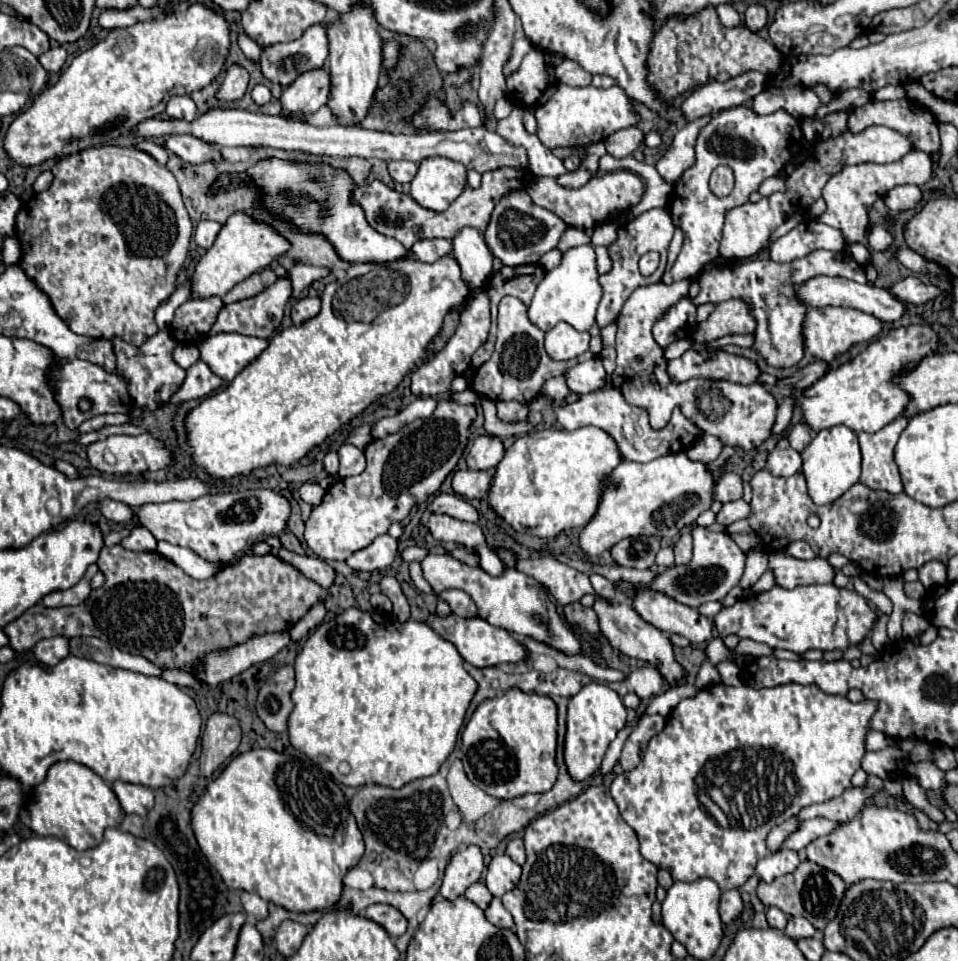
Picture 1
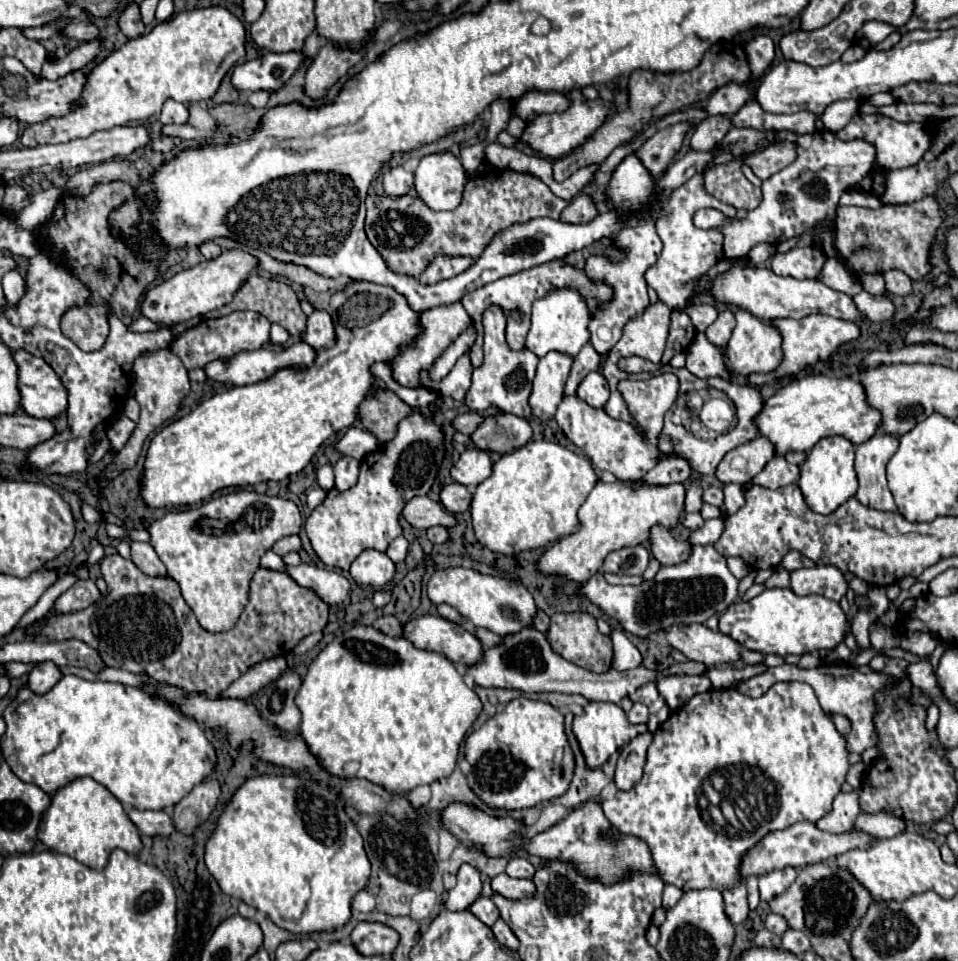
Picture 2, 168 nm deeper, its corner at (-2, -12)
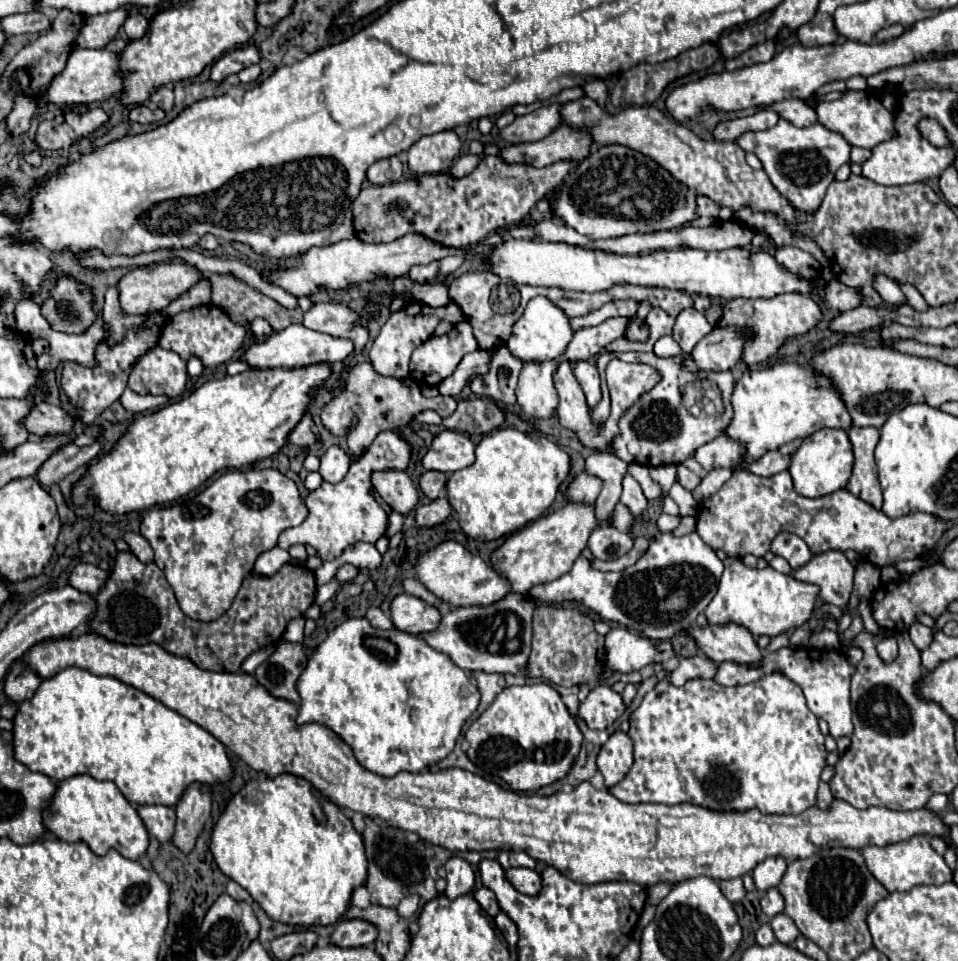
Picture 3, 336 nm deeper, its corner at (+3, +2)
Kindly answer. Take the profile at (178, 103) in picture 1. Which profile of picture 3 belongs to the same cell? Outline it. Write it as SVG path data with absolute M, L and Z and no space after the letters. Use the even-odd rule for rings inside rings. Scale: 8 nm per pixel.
M169 86L157 88L157 90L151 94L149 102L151 102L153 106L157 106L157 108L161 108L161 110L169 112L169 110L173 108L173 90L171 90Z

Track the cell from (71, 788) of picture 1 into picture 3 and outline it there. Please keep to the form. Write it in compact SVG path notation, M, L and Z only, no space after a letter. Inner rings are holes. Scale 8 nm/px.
M77 774L59 782L51 808L43 814L43 822L59 840L87 842L97 856L105 856L115 848L125 858L139 860L149 846L149 832L135 806L131 806L113 782L99 782L89 774Z

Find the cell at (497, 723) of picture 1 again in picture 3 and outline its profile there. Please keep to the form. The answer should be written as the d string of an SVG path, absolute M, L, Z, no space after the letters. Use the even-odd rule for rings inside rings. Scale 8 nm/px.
M545 682L505 688L469 726L465 738L471 744L467 756L485 774L505 780L517 792L537 790L565 778L583 742L583 734L559 692Z

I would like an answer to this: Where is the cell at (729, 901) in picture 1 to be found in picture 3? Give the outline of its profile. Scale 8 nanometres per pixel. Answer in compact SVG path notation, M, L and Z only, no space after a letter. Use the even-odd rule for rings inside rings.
M733 878L733 880L719 880L719 888L725 894L725 898L729 902L739 902L741 898L745 898L745 888L743 888L743 880L741 878Z

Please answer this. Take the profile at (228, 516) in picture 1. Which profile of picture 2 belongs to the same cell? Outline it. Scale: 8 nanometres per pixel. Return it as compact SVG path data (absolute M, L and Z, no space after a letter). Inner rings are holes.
M240 490L228 496L214 498L198 508L188 508L182 512L168 512L160 520L154 520L148 528L154 538L154 550L168 568L168 576L180 584L184 600L192 606L198 622L212 632L228 630L236 624L236 618L244 610L248 602L248 586L252 574L260 566L260 558L266 550L274 546L276 540L298 534L302 526L302 516L298 506L292 500L284 500L278 496L266 496L250 490Z

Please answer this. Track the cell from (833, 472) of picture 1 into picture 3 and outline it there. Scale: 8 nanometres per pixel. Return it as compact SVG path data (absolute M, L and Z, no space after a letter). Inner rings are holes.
M825 428L803 440L799 450L793 454L789 474L793 478L797 494L807 498L819 498L845 488L851 476L851 468L853 468L853 450L847 434L843 430Z

